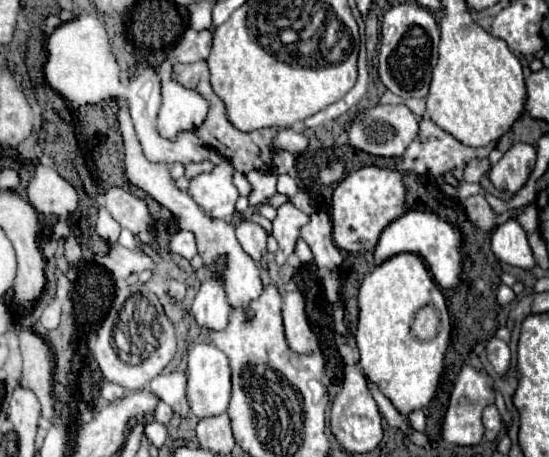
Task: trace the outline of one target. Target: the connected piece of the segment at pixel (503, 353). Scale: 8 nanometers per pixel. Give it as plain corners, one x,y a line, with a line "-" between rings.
490,339
488,345
486,345
486,353
488,353
488,359
490,359
494,371
498,375
506,377
508,371
510,371
510,361
512,361
508,345
504,341
500,341
500,339

